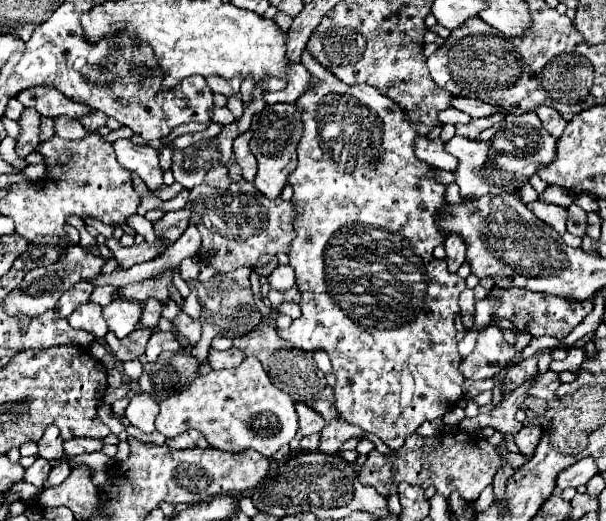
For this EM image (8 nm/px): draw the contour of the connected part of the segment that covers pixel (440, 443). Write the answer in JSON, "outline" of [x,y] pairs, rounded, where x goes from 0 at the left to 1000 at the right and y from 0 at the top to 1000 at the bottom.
{"outline":[[[724,829],[718,837],[682,833],[665,852],[665,860],[649,871],[625,871],[622,860],[616,860],[606,871],[606,887],[596,894],[589,921],[596,921],[596,929],[616,933],[635,956],[655,948],[662,925],[675,925],[695,937],[718,933],[718,940],[731,952],[754,940],[761,956],[777,967],[804,933],[814,929],[814,914],[830,887],[853,902],[870,887],[870,875],[860,868],[837,868],[830,875],[814,852],[804,848],[800,837],[774,829]]]}

